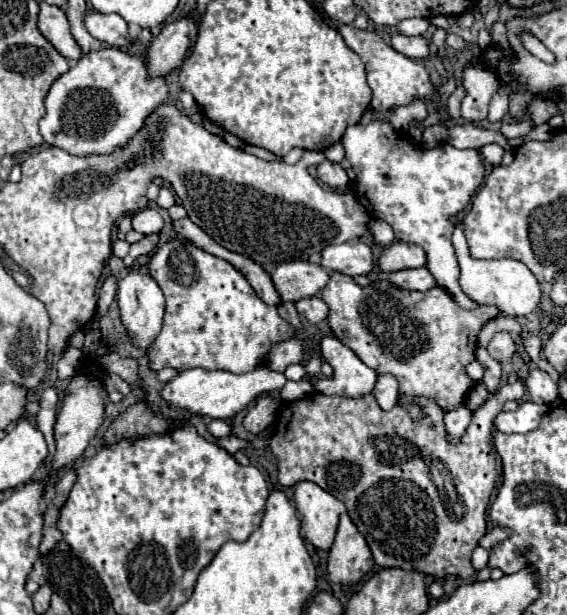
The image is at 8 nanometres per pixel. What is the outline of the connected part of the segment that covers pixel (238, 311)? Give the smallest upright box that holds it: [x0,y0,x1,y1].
[148,238,296,374]

